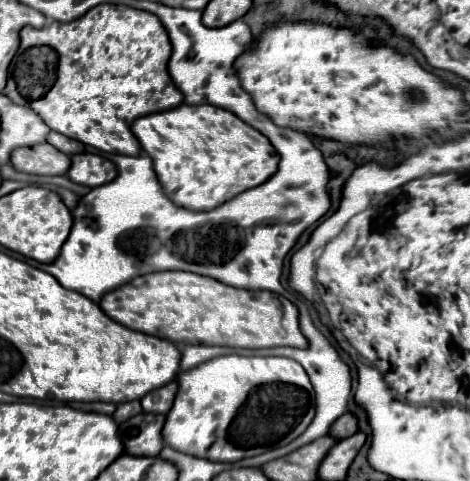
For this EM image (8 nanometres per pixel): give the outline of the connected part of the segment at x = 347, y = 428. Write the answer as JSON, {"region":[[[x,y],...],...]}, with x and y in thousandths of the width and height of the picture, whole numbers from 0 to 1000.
{"region":[[[732,861],[728,869],[719,869],[706,886],[702,886],[702,906],[715,911],[715,915],[728,915],[728,911],[740,911],[749,902],[762,898],[762,877],[749,861]]]}

